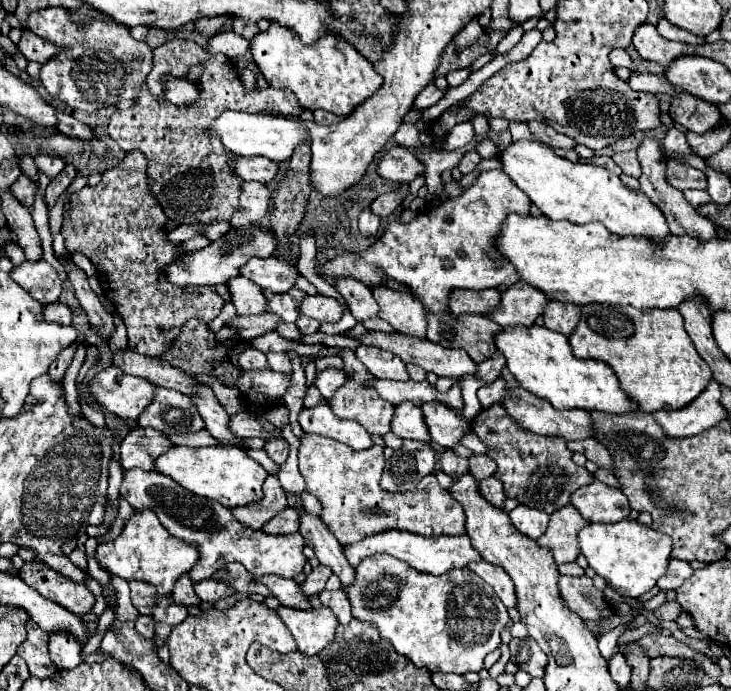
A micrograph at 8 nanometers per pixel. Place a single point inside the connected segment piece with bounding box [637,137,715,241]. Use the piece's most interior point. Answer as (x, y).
(683, 219)

